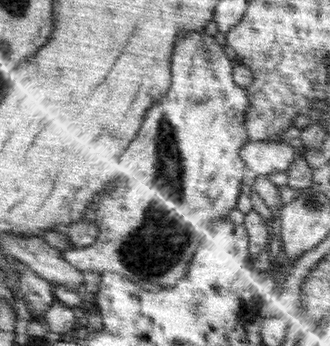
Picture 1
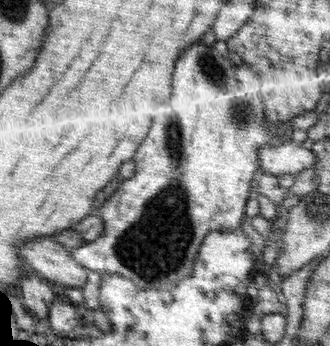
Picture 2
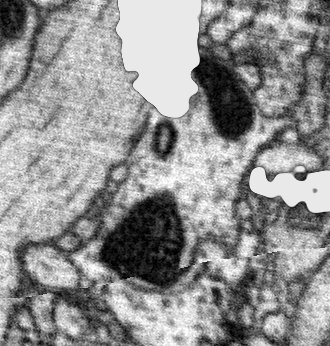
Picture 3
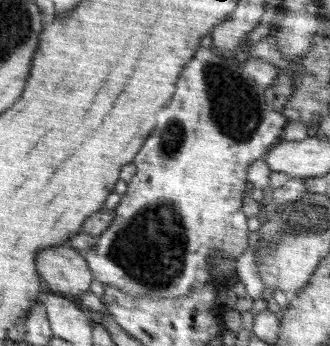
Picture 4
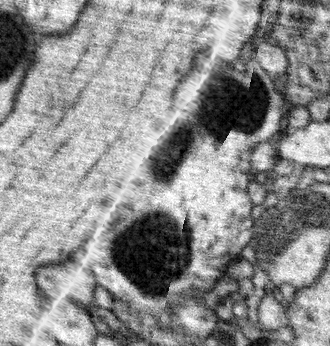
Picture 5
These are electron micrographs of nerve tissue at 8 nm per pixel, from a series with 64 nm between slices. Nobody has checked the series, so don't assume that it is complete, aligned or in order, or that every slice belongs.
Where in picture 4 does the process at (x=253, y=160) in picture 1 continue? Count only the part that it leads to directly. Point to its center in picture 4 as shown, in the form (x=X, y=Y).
(x=313, y=157)

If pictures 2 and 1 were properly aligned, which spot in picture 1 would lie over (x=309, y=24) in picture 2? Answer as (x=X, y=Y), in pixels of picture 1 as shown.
(x=309, y=19)

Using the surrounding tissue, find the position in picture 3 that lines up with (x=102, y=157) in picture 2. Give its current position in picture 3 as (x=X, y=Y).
(x=92, y=159)

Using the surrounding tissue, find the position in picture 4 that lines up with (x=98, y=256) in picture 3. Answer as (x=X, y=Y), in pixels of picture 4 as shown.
(x=104, y=255)

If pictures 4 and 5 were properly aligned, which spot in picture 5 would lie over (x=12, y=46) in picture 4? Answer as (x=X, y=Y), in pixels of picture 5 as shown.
(x=6, y=58)

